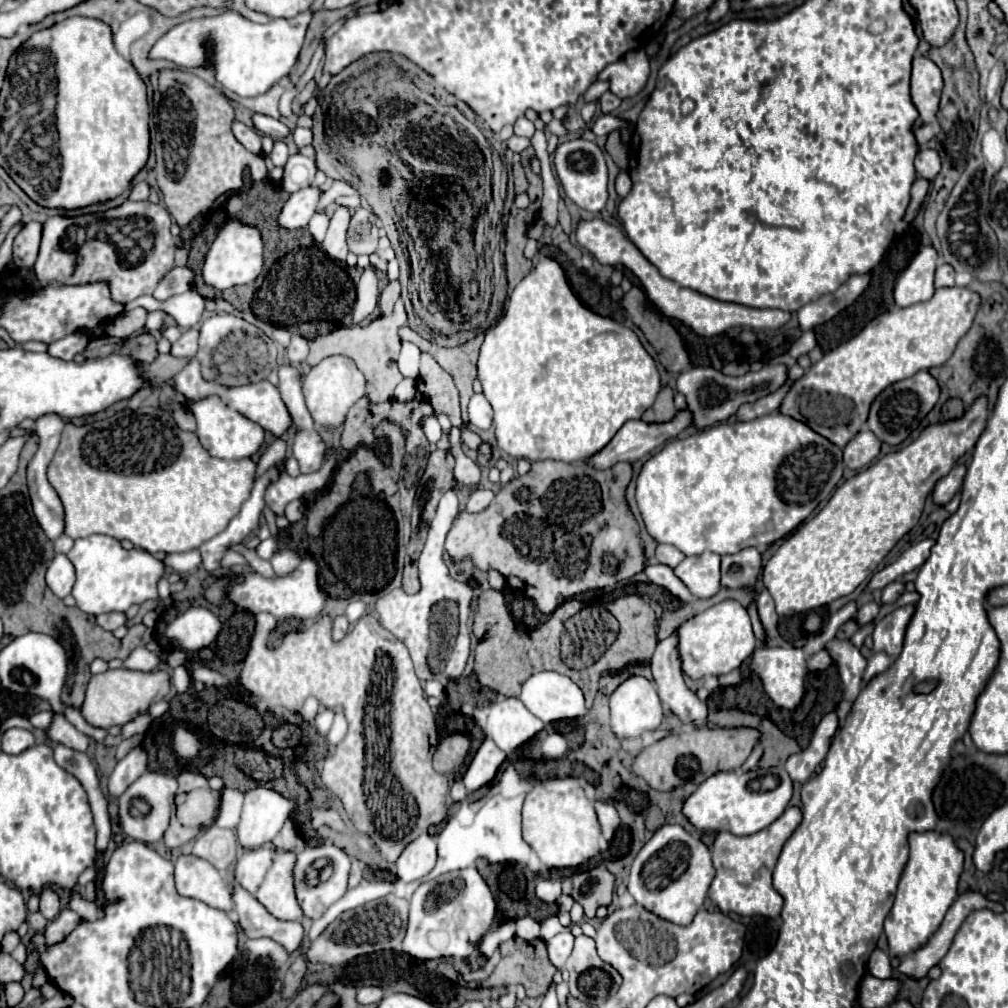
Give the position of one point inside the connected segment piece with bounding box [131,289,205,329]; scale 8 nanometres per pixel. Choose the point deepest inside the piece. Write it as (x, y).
(187, 308)

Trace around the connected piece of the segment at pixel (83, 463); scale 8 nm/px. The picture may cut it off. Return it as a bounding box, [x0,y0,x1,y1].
[47,407,255,555]

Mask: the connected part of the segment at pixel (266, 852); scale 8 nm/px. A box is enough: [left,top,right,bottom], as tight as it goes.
[233,847,275,893]

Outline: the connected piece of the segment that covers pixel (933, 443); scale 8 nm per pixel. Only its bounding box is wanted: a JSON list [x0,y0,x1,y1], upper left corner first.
[763,397,989,615]

